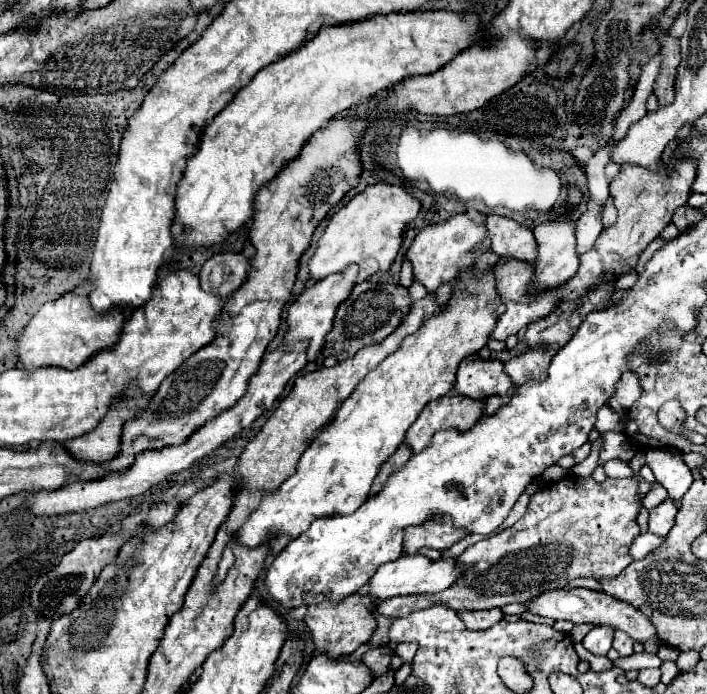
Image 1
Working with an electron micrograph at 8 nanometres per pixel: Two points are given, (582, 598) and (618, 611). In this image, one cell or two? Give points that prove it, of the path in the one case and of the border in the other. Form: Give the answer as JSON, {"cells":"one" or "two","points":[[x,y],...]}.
{"cells":"one","points":[[599,609]]}

